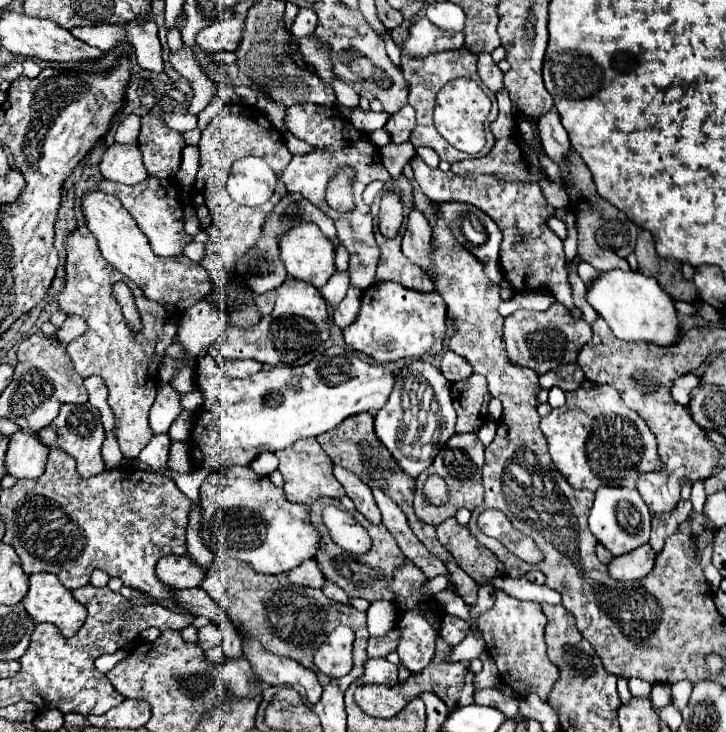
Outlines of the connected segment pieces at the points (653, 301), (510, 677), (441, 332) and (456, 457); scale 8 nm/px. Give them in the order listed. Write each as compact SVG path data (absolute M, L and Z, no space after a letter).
M607 271L587 289L587 301L607 321L611 331L621 341L645 341L661 347L673 347L679 341L681 323L673 307L671 295L661 289L655 277L645 277L637 271Z
M505 591L495 593L495 605L487 613L483 613L477 621L481 633L487 641L487 651L493 657L501 683L509 685L517 699L527 697L529 693L537 693L541 701L549 699L549 691L553 689L555 681L559 679L559 669L553 665L545 651L543 641L543 629L547 625L545 615L541 611L541 605L535 601L519 601L515 597L509 597Z
M385 281L373 283L369 289L363 291L359 317L355 317L355 323L343 329L343 339L351 349L365 353L379 363L387 363L439 355L443 351L445 333L447 305L437 291L419 293L395 281Z
M455 433L455 435L443 445L443 449L439 449L439 453L437 453L437 457L433 459L433 463L429 465L427 473L429 473L429 475L431 475L431 473L439 473L439 475L447 481L449 491L451 491L451 499L449 499L449 503L445 503L445 505L441 505L441 507L435 509L433 505L425 503L423 493L417 491L417 493L415 493L415 501L413 501L413 509L415 509L415 513L417 513L419 519L423 519L423 521L429 523L429 525L439 525L439 523L443 523L447 517L455 515L457 509L467 507L467 509L473 511L475 507L479 507L479 505L483 503L483 485L481 485L481 469L483 469L483 463L485 463L483 451L485 451L485 447L483 447L483 443L477 439L475 433Z

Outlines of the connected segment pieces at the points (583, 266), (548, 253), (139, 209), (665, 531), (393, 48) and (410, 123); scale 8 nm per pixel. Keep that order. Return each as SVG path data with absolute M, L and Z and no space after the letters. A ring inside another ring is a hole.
M578 263L577 273L586 286L589 286L600 274L600 272L589 263Z
M421 159L411 163L415 181L431 201L463 201L473 203L497 223L503 233L499 265L507 281L513 283L515 291L533 291L543 287L569 311L575 307L571 297L571 285L565 271L563 241L547 227L547 217L553 215L553 207L547 203L537 183L499 183L493 175L455 175L453 171L441 171L427 167Z
M147 177L147 181L133 185L133 187L103 181L103 183L99 183L99 191L111 193L121 199L121 203L127 207L129 215L139 225L139 229L149 237L153 251L159 253L161 257L179 257L179 255L183 255L185 245L193 241L193 237L187 235L183 229L183 203L179 199L181 185L177 189L177 185L171 179L161 181L157 177ZM177 219L179 219L179 223L177 223Z
M679 503L671 513L657 513L653 515L653 529L651 529L651 547L659 553L667 537L677 533L679 525L689 517L691 503Z
M388 31L387 36L384 38L385 41L385 49L387 54L389 55L391 61L396 67L401 68L401 50L392 40L391 34Z
M407 105L399 113L391 115L391 119L385 125L385 130L389 134L392 143L402 144L409 139L411 129L414 129L415 123L415 111L411 109L411 105Z

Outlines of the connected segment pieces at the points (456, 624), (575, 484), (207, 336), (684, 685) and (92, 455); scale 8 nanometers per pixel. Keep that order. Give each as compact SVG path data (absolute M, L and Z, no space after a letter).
M445 615L443 617L443 623L441 623L441 637L451 645L459 645L463 641L463 637L467 635L469 631L469 623L455 617L455 615Z
M585 381L579 389L565 393L567 403L541 419L555 467L573 489L597 491L601 485L635 487L639 475L659 469L657 441L645 421L619 397L611 385Z
M201 299L183 311L175 339L185 347L187 355L195 359L219 337L219 333L225 331L225 327L227 321L223 311L219 311L207 299Z
M677 681L677 683L673 685L673 703L675 703L679 709L683 709L683 707L687 705L689 695L691 695L691 689L693 689L691 681Z
M65 403L55 421L47 429L39 431L39 439L51 449L63 449L69 455L73 455L77 459L77 469L81 477L95 477L105 469L105 461L101 457L101 443L105 439L105 431L101 425L99 409L93 407L91 403L81 405Z

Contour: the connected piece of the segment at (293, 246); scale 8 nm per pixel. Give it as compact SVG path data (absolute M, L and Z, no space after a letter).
M303 223L287 231L279 241L279 255L291 277L307 281L317 289L321 289L335 273L335 245L313 223Z

